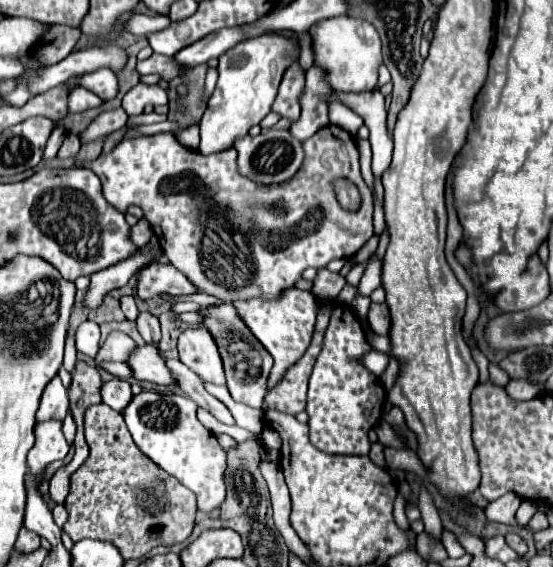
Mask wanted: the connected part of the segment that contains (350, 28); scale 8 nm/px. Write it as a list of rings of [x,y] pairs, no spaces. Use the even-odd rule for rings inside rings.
[[[328,18],[318,22],[308,32],[314,40],[314,62],[320,62],[328,70],[328,82],[332,82],[336,92],[362,92],[374,90],[378,82],[378,66],[382,64],[380,36],[372,24],[364,24],[360,18]],[[366,28],[366,36],[364,36]]]

